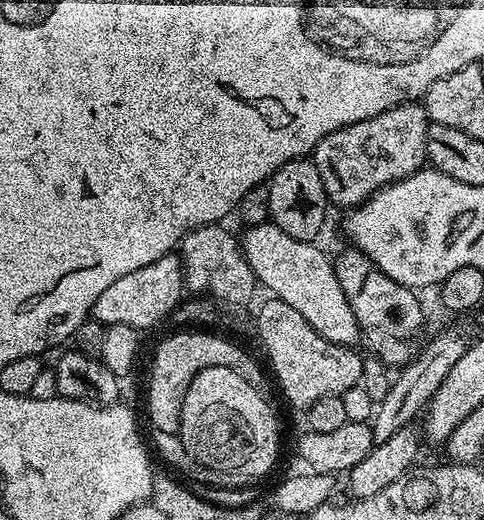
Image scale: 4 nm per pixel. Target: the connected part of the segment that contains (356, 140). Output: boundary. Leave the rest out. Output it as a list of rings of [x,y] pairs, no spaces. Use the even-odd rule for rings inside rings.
[[[422,102],[402,103],[393,109],[385,109],[385,113],[377,113],[377,117],[369,117],[365,121],[357,121],[353,125],[345,125],[333,133],[329,133],[316,146],[313,162],[317,165],[317,173],[321,173],[321,185],[325,185],[325,193],[332,204],[342,209],[350,209],[362,205],[370,195],[383,190],[398,179],[416,175],[424,170],[427,163],[427,129],[429,120],[427,110]]]

